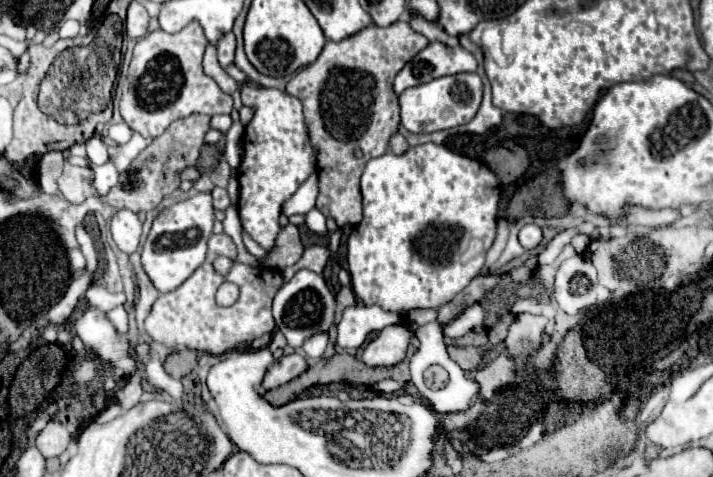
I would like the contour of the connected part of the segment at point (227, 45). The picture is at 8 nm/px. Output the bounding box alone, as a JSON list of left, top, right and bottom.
[217,32,235,66]

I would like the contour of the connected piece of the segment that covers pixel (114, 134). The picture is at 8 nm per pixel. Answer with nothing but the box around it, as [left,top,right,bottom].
[109,122,131,142]

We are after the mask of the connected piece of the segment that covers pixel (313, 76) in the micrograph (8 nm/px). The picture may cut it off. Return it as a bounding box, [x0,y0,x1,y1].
[285,20,427,226]

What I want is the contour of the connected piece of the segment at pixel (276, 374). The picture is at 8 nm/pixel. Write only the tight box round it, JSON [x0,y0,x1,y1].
[263,353,307,390]

